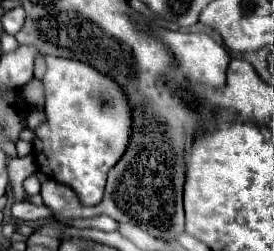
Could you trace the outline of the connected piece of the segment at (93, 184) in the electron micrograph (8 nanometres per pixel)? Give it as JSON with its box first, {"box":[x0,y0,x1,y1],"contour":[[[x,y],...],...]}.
{"box":[33,56,131,206],"contour":[[[47,56],[45,114],[47,122],[35,128],[33,154],[39,170],[49,178],[73,188],[85,206],[103,198],[107,172],[123,156],[131,134],[131,110],[121,88],[95,68],[77,60]]]}

